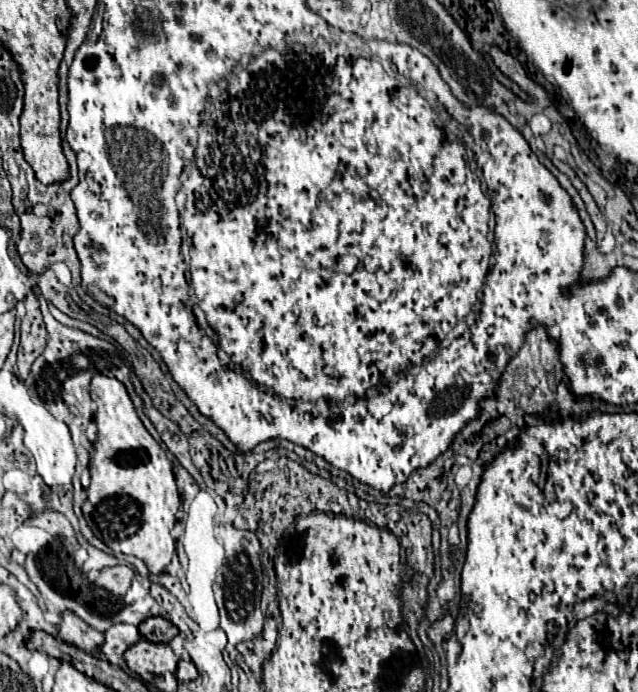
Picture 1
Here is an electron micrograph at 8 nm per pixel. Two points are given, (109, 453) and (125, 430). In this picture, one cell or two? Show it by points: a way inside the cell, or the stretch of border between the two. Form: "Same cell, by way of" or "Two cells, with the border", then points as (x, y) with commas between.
Same cell, by way of (105, 444)

